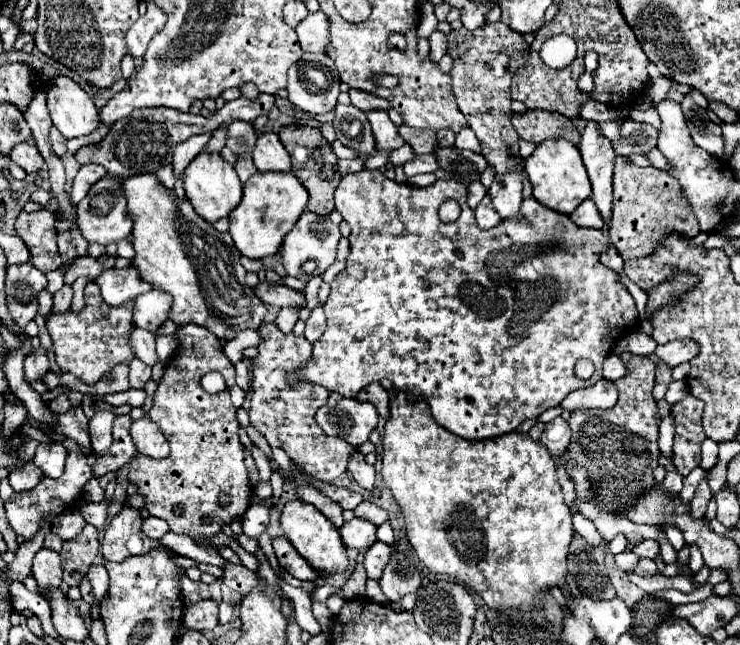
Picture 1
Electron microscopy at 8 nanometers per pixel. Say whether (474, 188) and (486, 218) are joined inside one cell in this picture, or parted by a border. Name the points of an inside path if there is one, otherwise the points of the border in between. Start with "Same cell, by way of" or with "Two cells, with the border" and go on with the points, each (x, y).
Two cells, with the border (474, 210), (479, 206), (479, 203), (481, 203), (481, 201), (485, 198), (485, 195), (488, 194)

